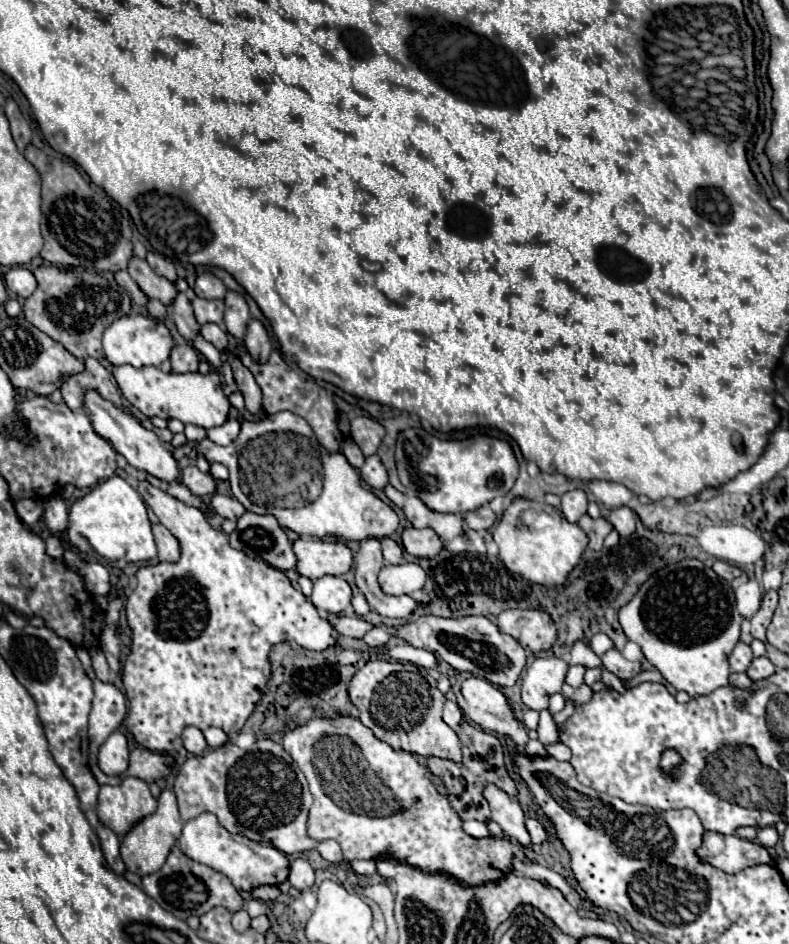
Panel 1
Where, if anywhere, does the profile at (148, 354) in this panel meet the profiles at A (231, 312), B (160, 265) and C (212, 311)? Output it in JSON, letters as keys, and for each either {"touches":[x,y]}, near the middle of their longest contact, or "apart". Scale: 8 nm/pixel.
{"A":"apart","B":"apart","C":"apart"}

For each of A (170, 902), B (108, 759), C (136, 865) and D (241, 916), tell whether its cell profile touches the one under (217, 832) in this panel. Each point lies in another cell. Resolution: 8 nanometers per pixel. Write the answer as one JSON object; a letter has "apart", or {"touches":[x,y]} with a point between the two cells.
{"A":{"touches":[210,867]},"B":"apart","C":{"touches":[180,833]},"D":"apart"}

